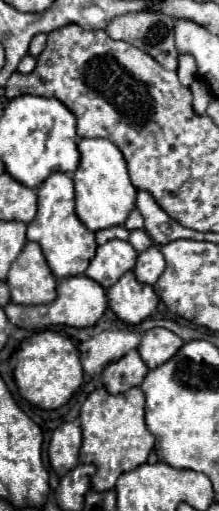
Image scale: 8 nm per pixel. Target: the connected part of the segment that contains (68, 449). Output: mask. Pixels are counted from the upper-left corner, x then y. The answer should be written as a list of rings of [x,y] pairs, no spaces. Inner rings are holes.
[[[63,423],[51,435],[48,446],[49,461],[53,471],[63,477],[79,463],[81,449],[81,427],[77,423]]]

